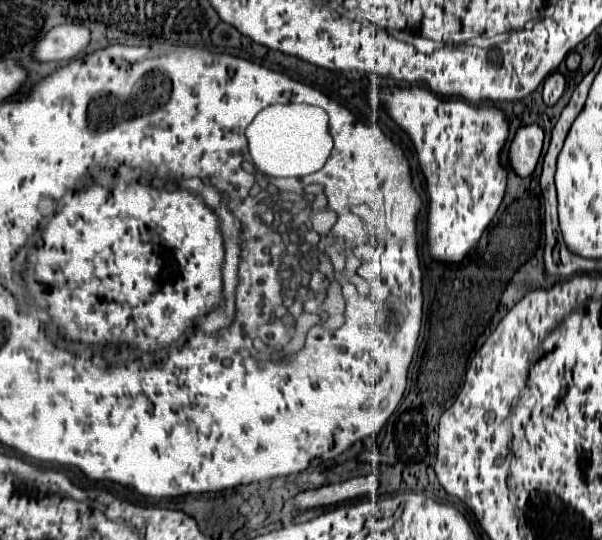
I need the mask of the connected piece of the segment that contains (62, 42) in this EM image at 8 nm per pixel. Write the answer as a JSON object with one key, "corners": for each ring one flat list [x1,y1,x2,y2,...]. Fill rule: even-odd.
{"corners":[[58,25,42,35,34,57,38,61,70,61,90,43,90,29,82,25]]}

